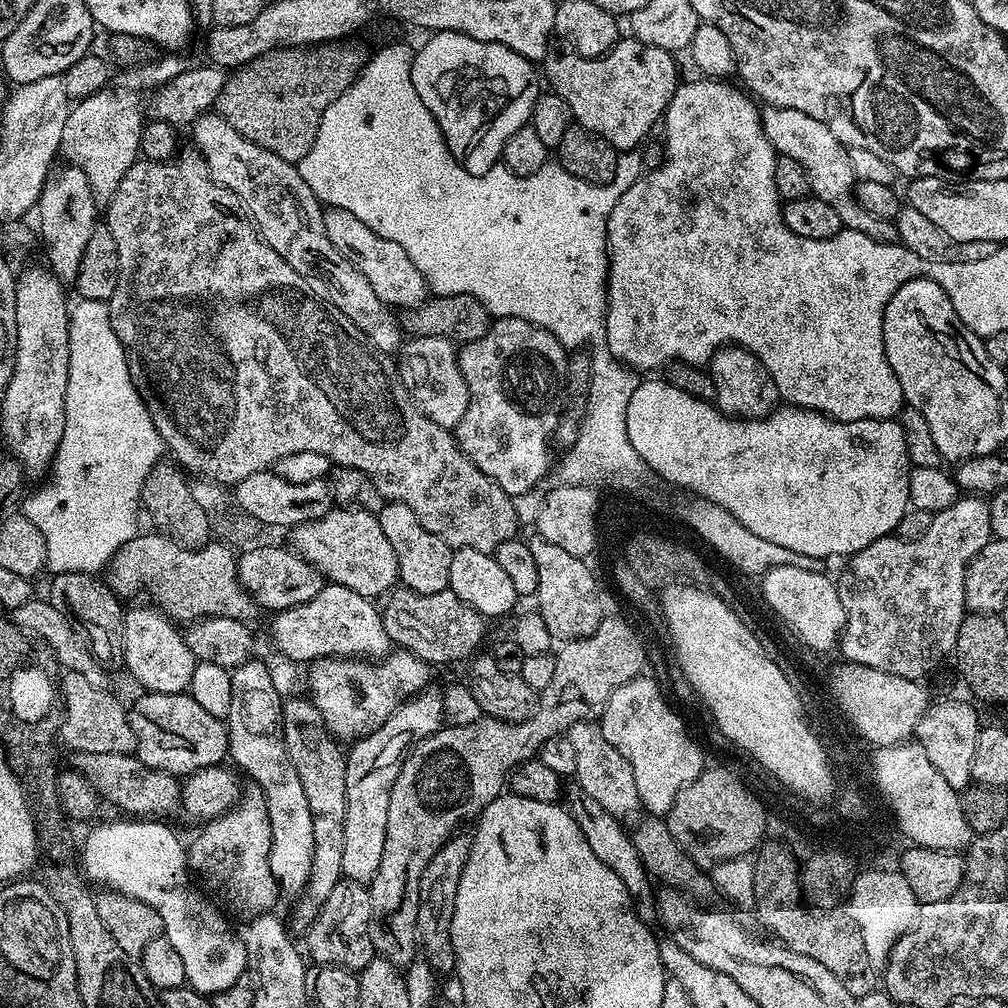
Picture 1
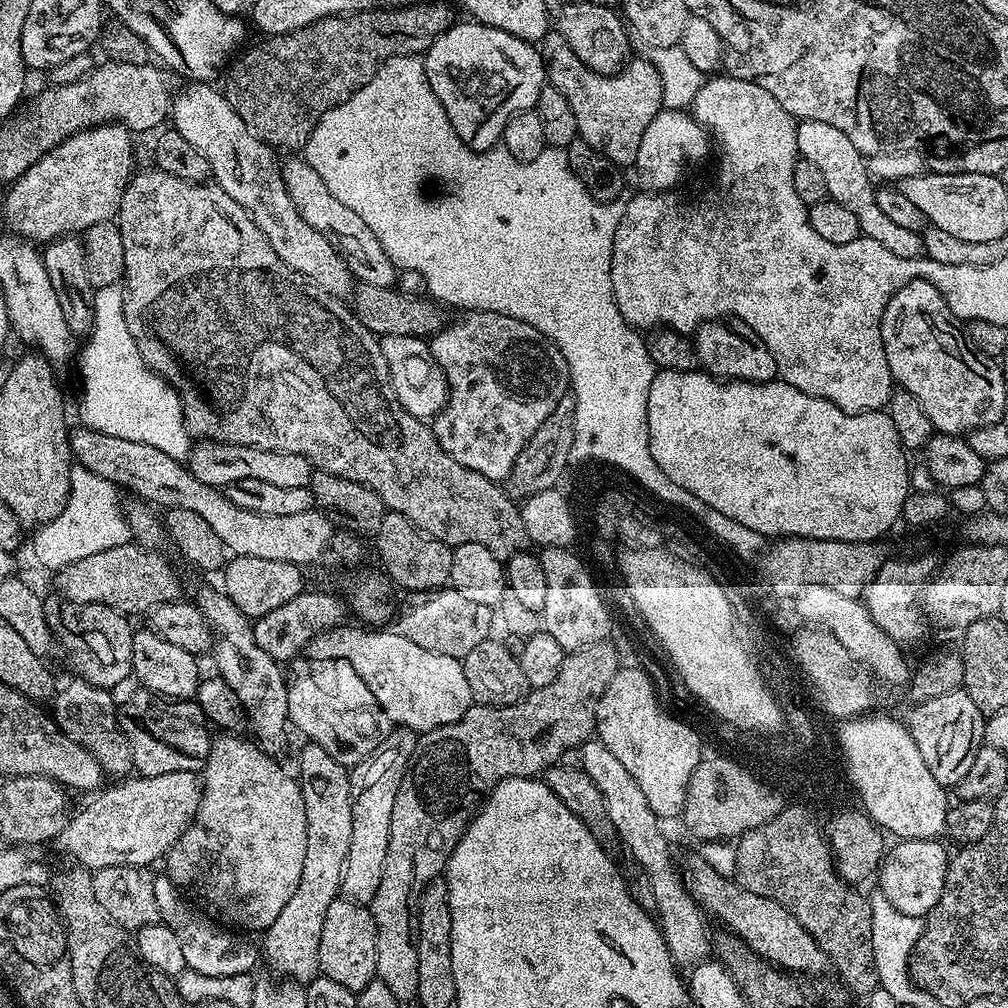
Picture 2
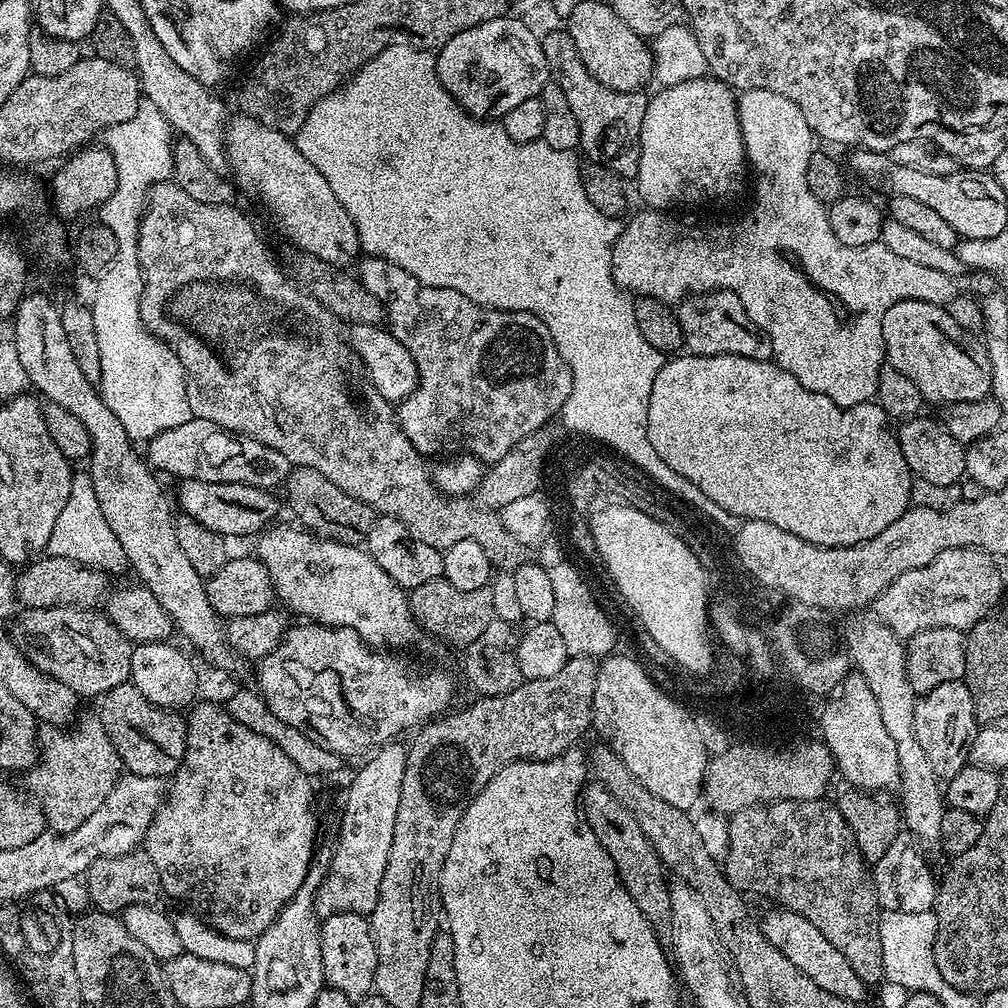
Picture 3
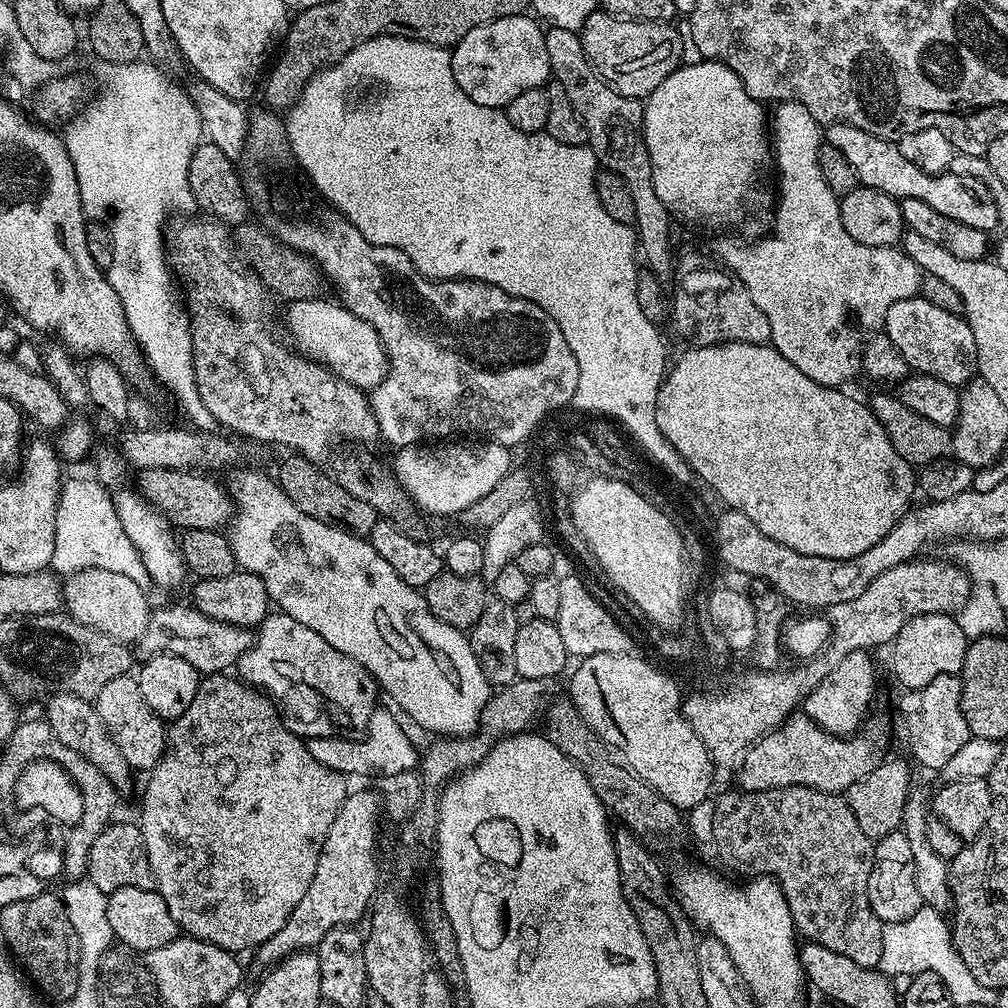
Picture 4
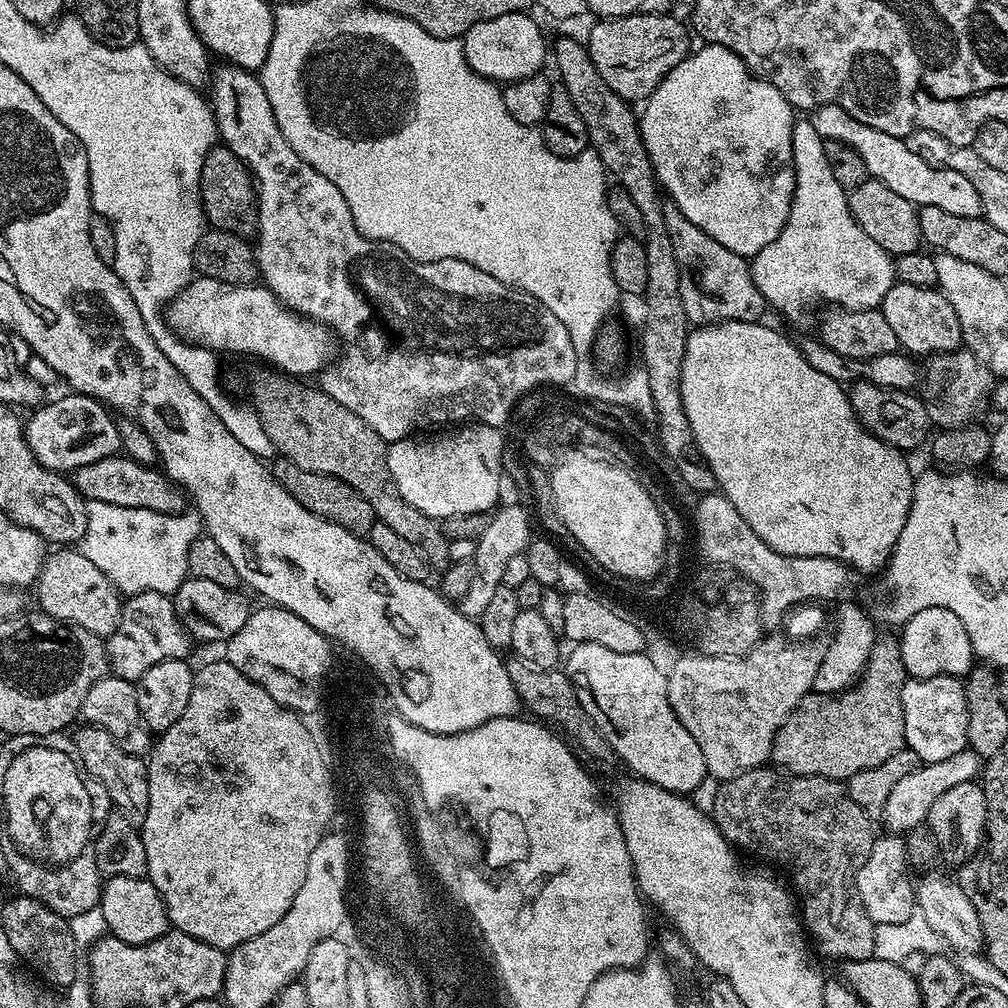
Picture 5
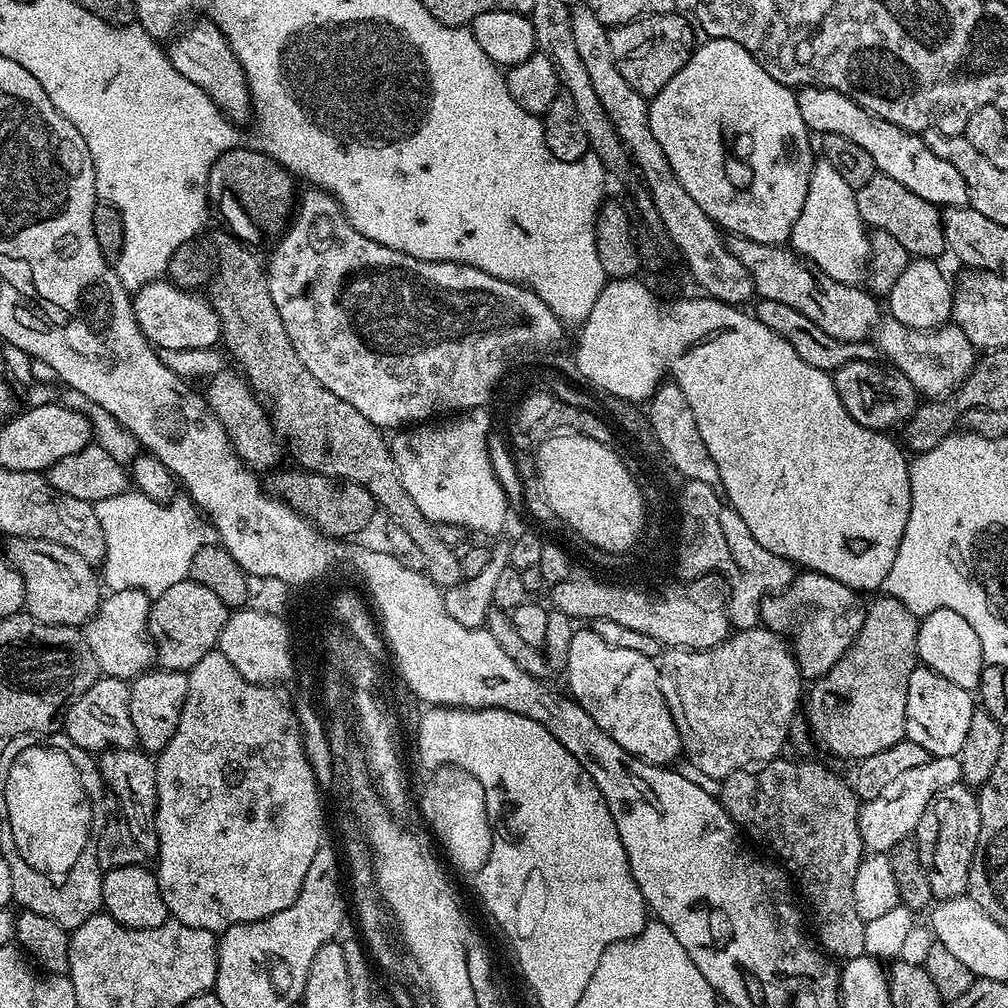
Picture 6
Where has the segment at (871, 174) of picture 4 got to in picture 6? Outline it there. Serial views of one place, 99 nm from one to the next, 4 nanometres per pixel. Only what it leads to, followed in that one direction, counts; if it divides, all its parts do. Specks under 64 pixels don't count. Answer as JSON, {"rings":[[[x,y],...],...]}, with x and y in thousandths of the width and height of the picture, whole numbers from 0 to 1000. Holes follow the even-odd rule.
{"rings":[[[795,87],[790,91],[792,110],[796,112],[796,121],[800,121],[806,133],[835,133],[835,137],[843,137],[843,141],[851,141],[855,149],[867,157],[870,172],[887,177],[887,181],[895,181],[899,188],[911,192],[911,196],[919,196],[919,200],[937,206],[955,206],[960,202],[958,181],[938,157],[931,157],[923,145],[919,145],[916,134],[900,131],[895,125],[887,125],[887,121],[872,119],[855,105],[851,105],[839,93],[826,87]]]}

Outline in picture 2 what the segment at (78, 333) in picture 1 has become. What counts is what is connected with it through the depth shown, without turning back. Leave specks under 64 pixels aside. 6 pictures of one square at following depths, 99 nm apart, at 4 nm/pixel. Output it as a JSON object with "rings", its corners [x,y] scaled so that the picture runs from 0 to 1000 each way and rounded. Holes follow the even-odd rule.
{"rings":[[[110,282],[94,287],[89,301],[91,326],[82,338],[83,346],[80,349],[78,346],[77,349],[78,420],[84,425],[92,425],[94,429],[109,431],[113,435],[162,438],[171,452],[186,453],[188,447],[188,430],[183,422],[179,391],[158,369],[152,369],[145,363],[133,335],[129,335],[123,314],[122,285]],[[75,462],[69,470],[69,486],[65,502],[53,516],[39,521],[36,533],[32,536],[32,548],[44,563],[59,565],[71,560],[77,554],[109,546],[109,542],[121,542],[128,539],[129,521],[122,511],[111,508],[118,502],[115,493],[116,481],[89,466]]]}

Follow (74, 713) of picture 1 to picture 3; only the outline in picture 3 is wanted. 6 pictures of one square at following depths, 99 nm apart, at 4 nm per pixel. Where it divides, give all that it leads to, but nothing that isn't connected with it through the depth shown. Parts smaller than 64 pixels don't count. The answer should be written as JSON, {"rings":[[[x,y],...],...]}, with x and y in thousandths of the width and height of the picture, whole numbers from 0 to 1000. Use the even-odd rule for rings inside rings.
{"rings":[[[39,719],[36,728],[38,753],[26,766],[27,785],[33,791],[44,791],[42,797],[50,799],[46,813],[52,819],[74,819],[85,815],[85,812],[105,796],[105,788],[113,784],[124,765],[117,744],[113,744],[113,736],[109,736],[103,725],[75,726],[72,730],[66,730],[63,725],[60,720]]]}

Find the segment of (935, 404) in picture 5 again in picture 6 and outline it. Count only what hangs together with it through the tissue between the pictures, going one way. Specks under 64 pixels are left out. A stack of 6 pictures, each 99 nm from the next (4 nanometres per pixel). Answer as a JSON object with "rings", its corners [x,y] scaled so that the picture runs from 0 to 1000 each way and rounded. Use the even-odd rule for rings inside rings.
{"rings":[[[884,315],[874,316],[873,320],[867,326],[867,340],[871,346],[872,352],[884,364],[890,365],[909,385],[910,390],[917,395],[939,395],[955,381],[956,376],[963,371],[968,363],[970,356],[970,346],[958,335],[958,331],[952,325],[947,323],[938,323],[928,327],[916,329],[907,327],[903,323],[895,323],[895,319]]]}

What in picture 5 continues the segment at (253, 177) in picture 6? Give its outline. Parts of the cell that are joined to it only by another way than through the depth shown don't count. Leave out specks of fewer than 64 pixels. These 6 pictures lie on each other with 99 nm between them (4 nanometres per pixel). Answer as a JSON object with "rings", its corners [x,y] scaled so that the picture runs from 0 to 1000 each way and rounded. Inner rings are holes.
{"rings":[[[221,143],[211,144],[201,162],[198,174],[198,199],[202,201],[205,221],[211,227],[250,236],[255,233],[253,180],[242,162]]]}

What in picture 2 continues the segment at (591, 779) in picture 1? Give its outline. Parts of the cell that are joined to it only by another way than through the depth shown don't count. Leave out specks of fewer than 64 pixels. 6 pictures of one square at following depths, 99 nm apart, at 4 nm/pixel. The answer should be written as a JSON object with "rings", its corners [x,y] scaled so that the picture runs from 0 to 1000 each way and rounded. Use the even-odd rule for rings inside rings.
{"rings":[[[584,732],[576,741],[578,763],[597,784],[601,796],[601,806],[607,815],[610,828],[627,844],[627,849],[639,860],[643,867],[641,877],[649,887],[651,901],[650,910],[653,912],[655,925],[659,929],[661,938],[667,947],[667,953],[672,958],[693,958],[703,951],[708,940],[708,933],[702,930],[702,917],[699,906],[679,878],[672,858],[667,857],[663,850],[663,833],[659,830],[657,814],[645,804],[645,796],[641,796],[641,788],[637,788],[637,780],[629,776],[625,764],[613,756],[613,752],[593,732]],[[699,913],[699,914],[698,914]],[[703,944],[703,946],[702,946]]]}

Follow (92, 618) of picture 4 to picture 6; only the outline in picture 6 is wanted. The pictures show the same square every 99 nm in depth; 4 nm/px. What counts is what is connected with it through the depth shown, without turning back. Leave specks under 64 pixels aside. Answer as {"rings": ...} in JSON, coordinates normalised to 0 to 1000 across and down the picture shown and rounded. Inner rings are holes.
{"rings":[[[10,532],[7,533],[6,539],[8,559],[18,565],[18,569],[22,569],[24,603],[27,610],[47,619],[82,621],[98,605],[101,575],[96,564],[87,560],[81,550],[73,550],[73,546],[58,542],[58,538],[49,536]]]}

